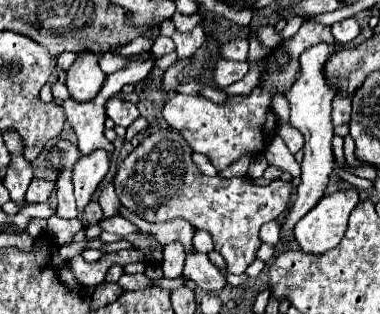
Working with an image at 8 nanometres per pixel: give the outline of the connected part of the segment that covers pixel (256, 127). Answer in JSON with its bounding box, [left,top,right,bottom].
[163,21,335,171]

